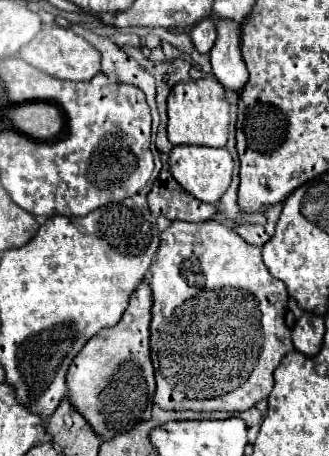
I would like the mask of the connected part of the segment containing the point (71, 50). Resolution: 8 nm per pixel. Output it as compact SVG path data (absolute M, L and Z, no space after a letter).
M46 27L42 29L36 39L28 45L24 45L24 49L20 49L18 53L20 59L24 59L26 63L34 65L36 69L62 79L62 81L88 81L90 77L94 77L100 71L100 53L96 53L96 49L82 37L78 37L76 33L70 33L70 29L62 29L62 27Z

